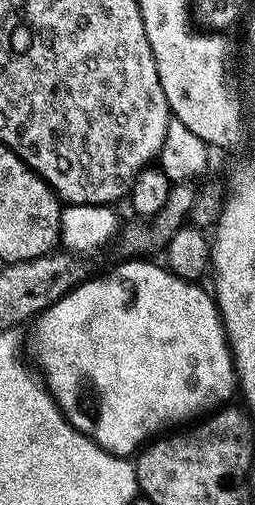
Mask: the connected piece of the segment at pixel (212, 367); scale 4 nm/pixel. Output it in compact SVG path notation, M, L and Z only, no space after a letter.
M125 259L120 262L122 265L115 266L110 273L105 273L102 277L93 277L90 281L82 280L74 285L64 297L40 314L36 322L38 323L37 334L33 337L33 353L37 356L38 365L36 368L49 394L57 400L57 405L64 417L99 447L126 459L132 458L150 439L174 427L184 426L208 414L214 407L221 407L232 402L229 400L232 399L233 393L235 397L235 390L239 385L237 371L233 368L233 352L229 349L229 341L225 337L225 325L221 322L221 314L217 311L217 302L212 292L208 288L200 289L202 287L200 284L179 279L174 273L169 272L164 264L156 265L155 262L156 260L153 259Z

